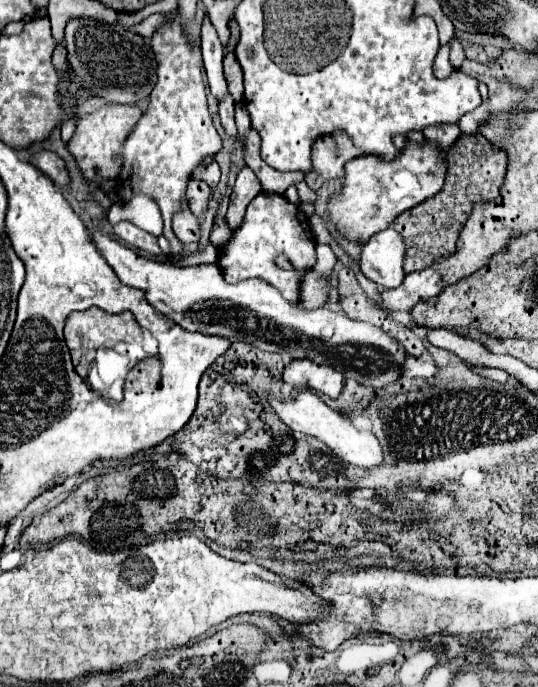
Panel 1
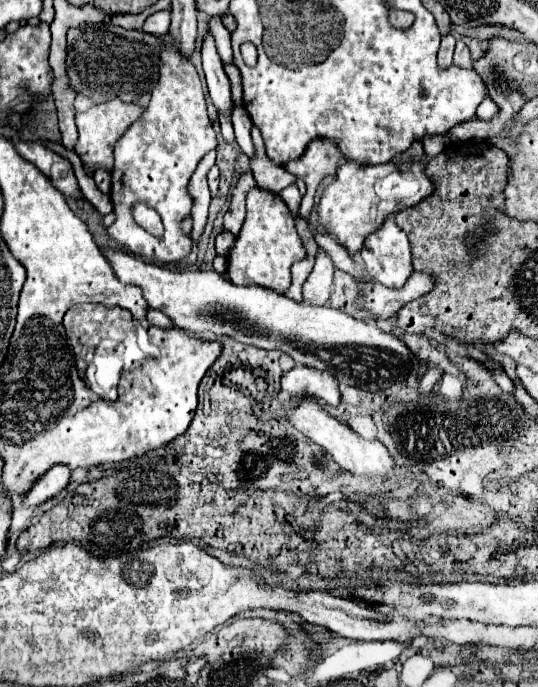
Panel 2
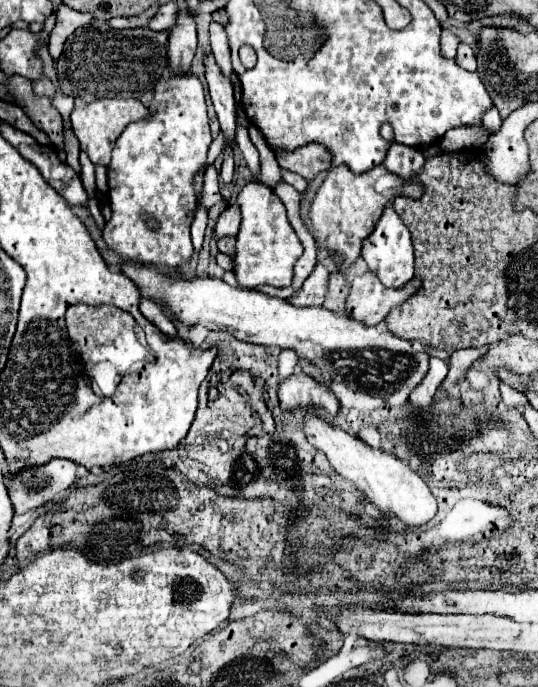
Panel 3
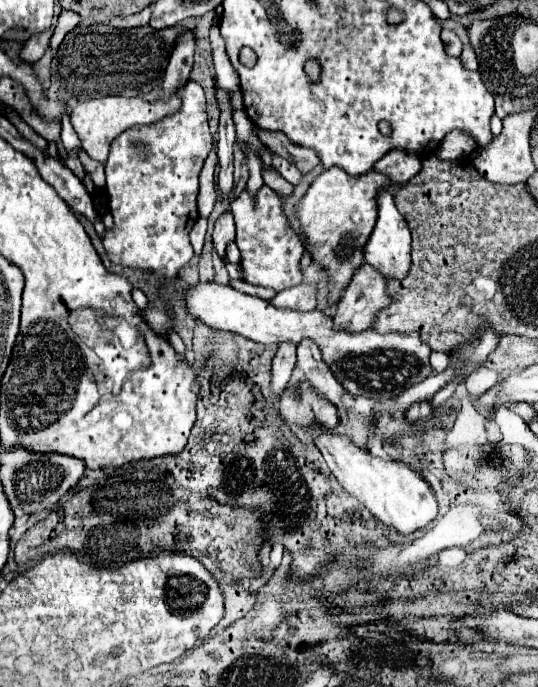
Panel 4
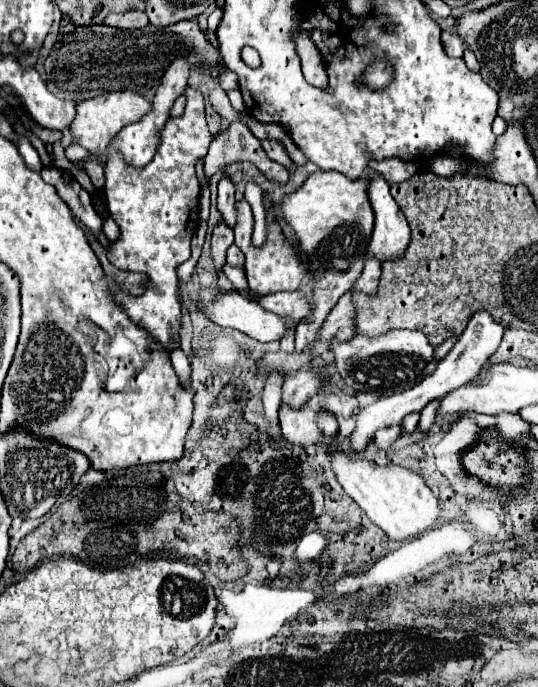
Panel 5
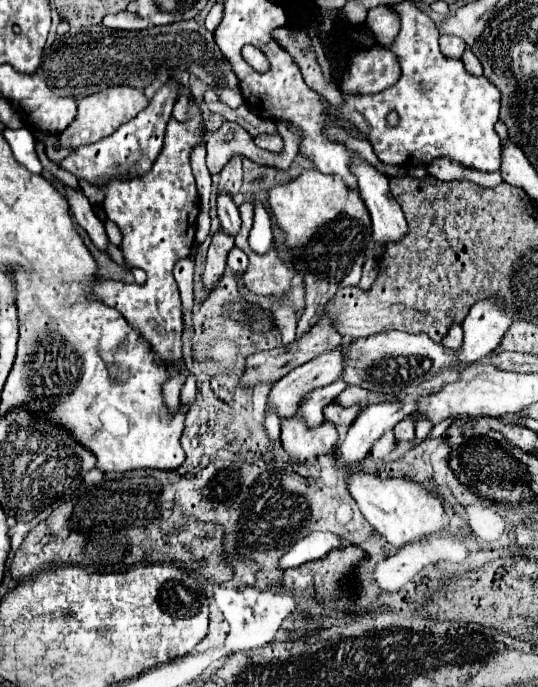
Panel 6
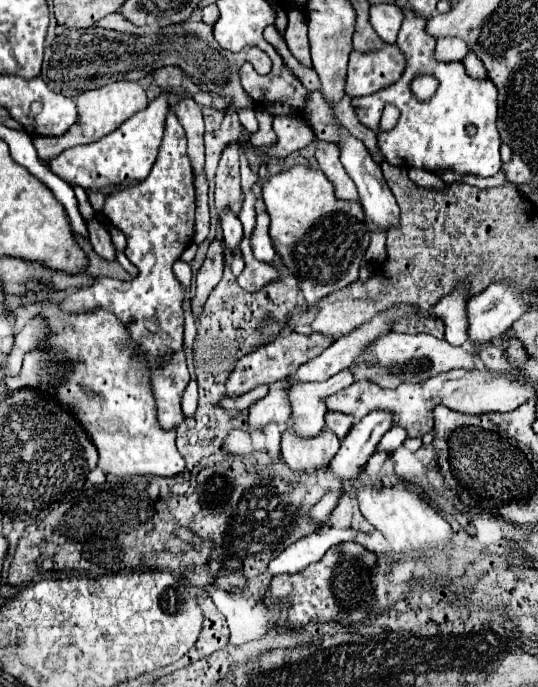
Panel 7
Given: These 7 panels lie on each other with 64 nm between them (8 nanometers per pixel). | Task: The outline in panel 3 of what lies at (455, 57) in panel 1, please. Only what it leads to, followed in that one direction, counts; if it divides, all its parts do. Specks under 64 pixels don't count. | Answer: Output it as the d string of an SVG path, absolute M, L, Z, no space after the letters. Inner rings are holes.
M468 44L458 46L458 54L456 54L454 60L458 62L458 66L462 66L470 72L476 72L476 56L474 56L474 50Z

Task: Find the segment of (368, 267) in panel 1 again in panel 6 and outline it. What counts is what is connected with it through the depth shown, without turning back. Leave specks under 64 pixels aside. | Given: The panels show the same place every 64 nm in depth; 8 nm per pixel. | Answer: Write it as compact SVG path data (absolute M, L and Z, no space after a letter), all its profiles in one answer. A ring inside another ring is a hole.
M358 152L350 156L350 172L356 176L360 198L370 212L374 242L386 246L388 242L400 240L408 232L408 226L398 202L388 190L388 178L358 156Z

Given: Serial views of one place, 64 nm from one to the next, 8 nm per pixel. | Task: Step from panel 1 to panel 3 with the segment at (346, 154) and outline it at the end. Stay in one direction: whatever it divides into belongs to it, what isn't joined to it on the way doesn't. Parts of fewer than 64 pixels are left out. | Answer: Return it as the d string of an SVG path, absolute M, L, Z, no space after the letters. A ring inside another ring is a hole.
M308 144L298 150L292 150L292 152L276 150L274 154L276 154L276 160L282 168L298 172L308 182L320 170L330 170L330 154L320 144Z

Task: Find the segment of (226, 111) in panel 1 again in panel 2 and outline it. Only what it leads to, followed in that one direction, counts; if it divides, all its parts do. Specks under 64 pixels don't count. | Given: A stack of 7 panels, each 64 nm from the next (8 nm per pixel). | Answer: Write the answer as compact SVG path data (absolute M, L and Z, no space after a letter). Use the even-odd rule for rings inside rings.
M219 114L219 122L221 127L222 138L226 142L234 142L234 129L230 118L226 118L223 114Z

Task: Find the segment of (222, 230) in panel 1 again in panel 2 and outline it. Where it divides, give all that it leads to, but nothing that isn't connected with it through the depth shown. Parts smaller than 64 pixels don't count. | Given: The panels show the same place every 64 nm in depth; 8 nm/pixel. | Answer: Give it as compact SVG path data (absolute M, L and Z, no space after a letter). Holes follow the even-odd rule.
M222 232L216 236L216 252L222 254L222 256L228 256L230 250L234 248L234 242L236 238L230 234L230 232Z

